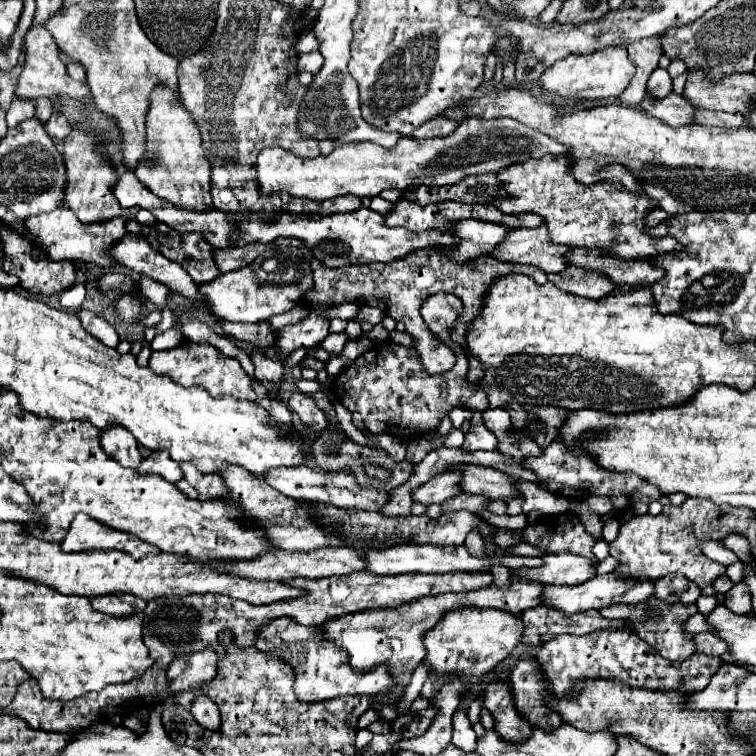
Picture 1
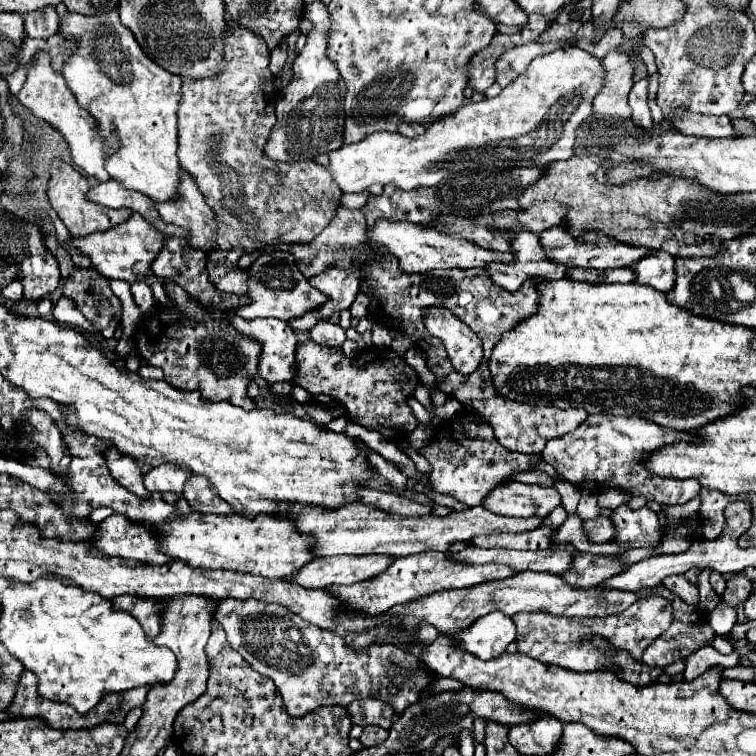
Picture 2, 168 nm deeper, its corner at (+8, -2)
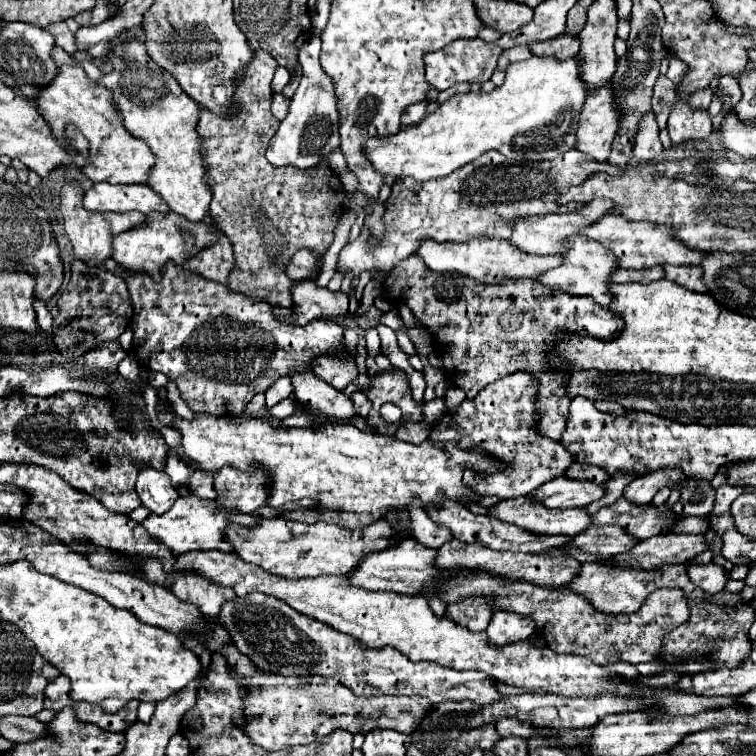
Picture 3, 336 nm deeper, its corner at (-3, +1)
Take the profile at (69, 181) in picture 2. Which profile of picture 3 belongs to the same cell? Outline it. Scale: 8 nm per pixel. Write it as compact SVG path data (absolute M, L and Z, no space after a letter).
M67 184L61 192L61 212L63 212L65 234L71 240L75 258L83 260L87 266L103 266L103 262L107 258L111 258L113 238L121 232L141 226L145 222L145 214L139 214L139 212L127 212L127 214L111 214L111 212L99 214L99 212L95 212L95 214L91 214L79 206L79 202L83 202L81 196L83 196L83 190L77 184Z

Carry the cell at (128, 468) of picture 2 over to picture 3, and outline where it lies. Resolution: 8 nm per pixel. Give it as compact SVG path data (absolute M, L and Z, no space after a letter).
M143 468L137 478L137 494L143 502L145 508L149 508L153 514L163 514L167 512L175 498L179 498L177 490L171 484L171 478L165 472L153 470L153 468Z

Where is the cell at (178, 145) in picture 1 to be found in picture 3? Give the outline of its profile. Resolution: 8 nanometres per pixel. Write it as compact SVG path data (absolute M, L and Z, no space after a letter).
M223 238L223 242L219 242L219 246L213 246L213 250L201 250L195 258L189 258L183 268L203 276L203 278L211 278L215 282L227 284L229 282L229 274L233 270L235 262L233 262L233 248L229 244L227 238Z

